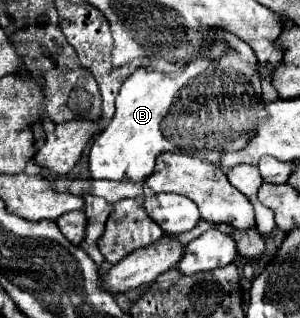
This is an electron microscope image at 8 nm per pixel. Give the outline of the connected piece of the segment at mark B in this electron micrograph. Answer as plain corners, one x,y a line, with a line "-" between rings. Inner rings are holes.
214,29
214,35
208,35
206,41
202,41
202,53
198,53
194,61
184,63
184,61
152,59
148,67
138,67
124,81
116,97
116,113
110,125
104,131
100,131
94,139
88,159
92,179
144,181
152,173
156,157
166,151
174,151
174,153
182,151
186,155
206,159
212,165
224,169
220,165
222,153
238,151
246,147
246,141
254,137
258,125
268,121
256,61
258,59
254,57
254,51
244,41
240,41
232,33
218,33
218,29
-
214,37
222,37
222,45
226,45
222,57
216,59
210,57
210,41
214,41

